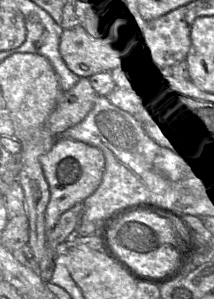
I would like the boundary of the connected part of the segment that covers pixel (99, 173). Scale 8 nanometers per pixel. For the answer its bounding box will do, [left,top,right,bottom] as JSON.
[39,137,105,283]

